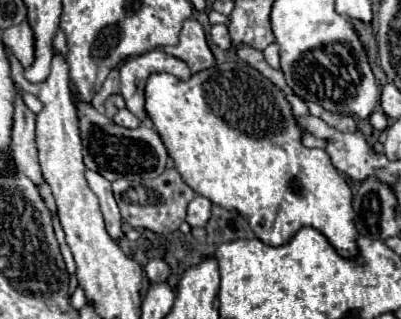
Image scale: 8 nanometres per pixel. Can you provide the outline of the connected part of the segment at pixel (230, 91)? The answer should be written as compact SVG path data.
M225 62L223 64L223 70L219 66L215 68L209 68L209 70L203 70L199 74L193 74L187 82L181 82L177 78L173 78L171 74L151 74L149 80L147 80L147 86L145 86L145 108L147 108L147 114L153 122L153 128L159 132L169 156L175 160L175 170L181 174L183 182L187 186L191 186L197 194L209 198L213 204L225 208L225 210L237 210L251 226L251 230L255 232L255 236L269 244L269 246L283 246L287 244L295 234L297 230L305 228L305 226L313 226L315 230L319 230L327 240L329 244L337 250L339 256L343 258L357 258L359 256L359 248L357 248L357 230L355 230L355 212L353 212L353 206L351 206L351 188L347 184L347 178L331 164L331 158L325 150L321 148L305 148L303 142L301 142L301 136L305 134L305 130L297 124L295 116L293 116L293 110L291 110L291 104L287 102L285 94L271 82L267 80L261 72L257 72L255 68L251 66L243 66L243 64L237 64L237 62Z

